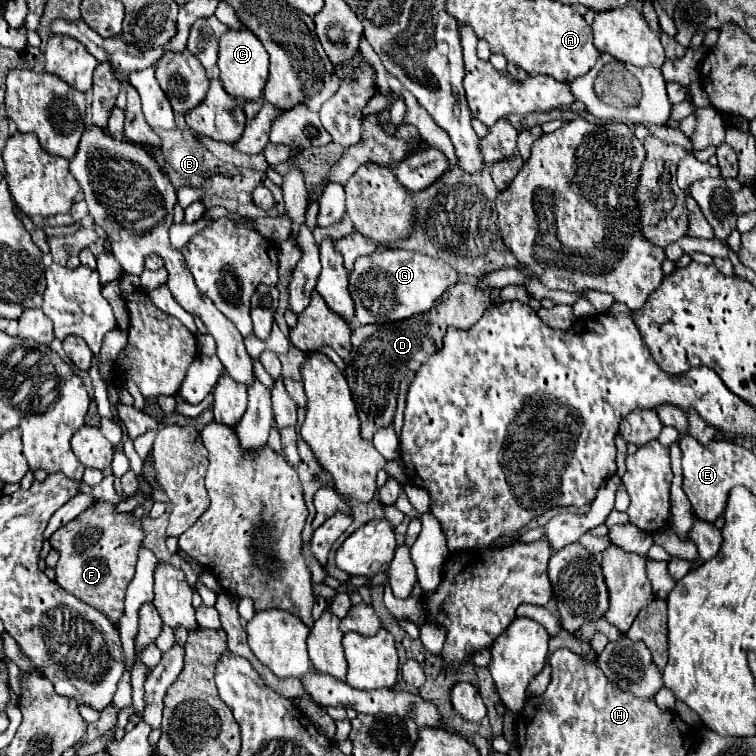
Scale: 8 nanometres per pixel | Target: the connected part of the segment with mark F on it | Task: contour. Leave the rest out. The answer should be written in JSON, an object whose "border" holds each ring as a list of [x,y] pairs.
{"border":[[[95,501],[77,519],[51,535],[51,547],[59,551],[57,583],[83,603],[103,613],[115,627],[123,617],[125,589],[135,573],[137,553],[143,543],[141,521],[133,513],[115,513],[107,501]]]}

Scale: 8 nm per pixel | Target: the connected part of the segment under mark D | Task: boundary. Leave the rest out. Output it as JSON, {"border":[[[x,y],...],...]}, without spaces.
{"border":[[[457,281],[449,287],[441,299],[427,311],[397,323],[383,323],[383,325],[359,325],[353,335],[353,349],[351,361],[345,369],[345,379],[349,383],[353,401],[359,411],[361,419],[361,437],[373,439],[373,433],[379,427],[385,427],[393,421],[395,403],[397,403],[397,389],[407,373],[415,373],[429,355],[441,349],[445,331],[449,327],[469,329],[473,327],[483,311],[491,305],[489,301],[491,289],[477,287],[469,281]]]}

